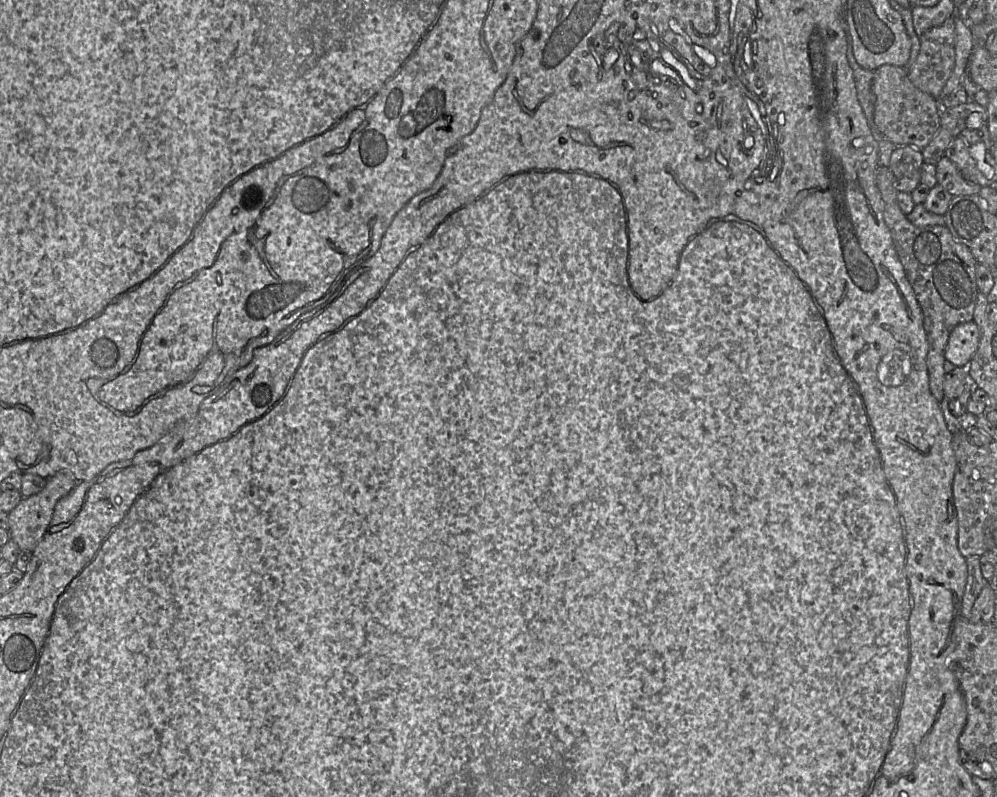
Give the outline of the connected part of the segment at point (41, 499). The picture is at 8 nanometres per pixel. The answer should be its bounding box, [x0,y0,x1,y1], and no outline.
[8,473,77,550]

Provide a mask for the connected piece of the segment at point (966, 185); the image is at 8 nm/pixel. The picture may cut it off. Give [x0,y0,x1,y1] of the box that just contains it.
[936,156,981,196]

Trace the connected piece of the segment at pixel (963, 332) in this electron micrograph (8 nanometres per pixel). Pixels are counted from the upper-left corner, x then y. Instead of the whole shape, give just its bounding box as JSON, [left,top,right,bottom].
[945,321,980,367]

